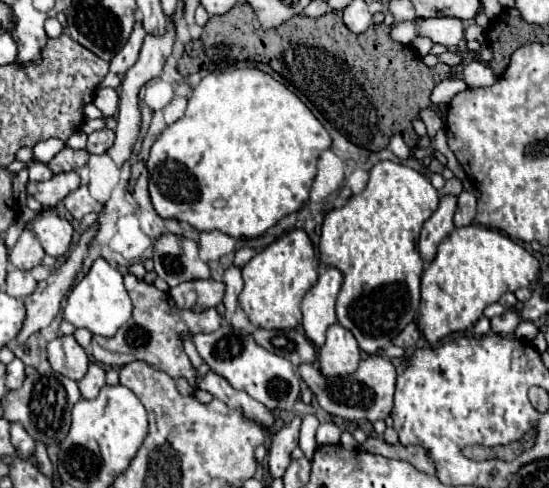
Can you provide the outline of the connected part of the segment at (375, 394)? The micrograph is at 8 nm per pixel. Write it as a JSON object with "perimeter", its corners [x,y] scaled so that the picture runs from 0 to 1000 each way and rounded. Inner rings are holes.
{"perimeter":[[[672,727],[668,736],[661,736],[650,752],[647,764],[639,768],[625,768],[625,773],[596,773],[581,760],[577,748],[563,748],[552,744],[552,752],[541,756],[548,777],[559,785],[559,793],[566,797],[570,814],[577,818],[577,826],[610,855],[621,859],[636,859],[636,863],[690,863],[701,859],[716,834],[716,801],[719,801],[719,752],[712,748],[712,740],[698,736],[698,727]]]}

